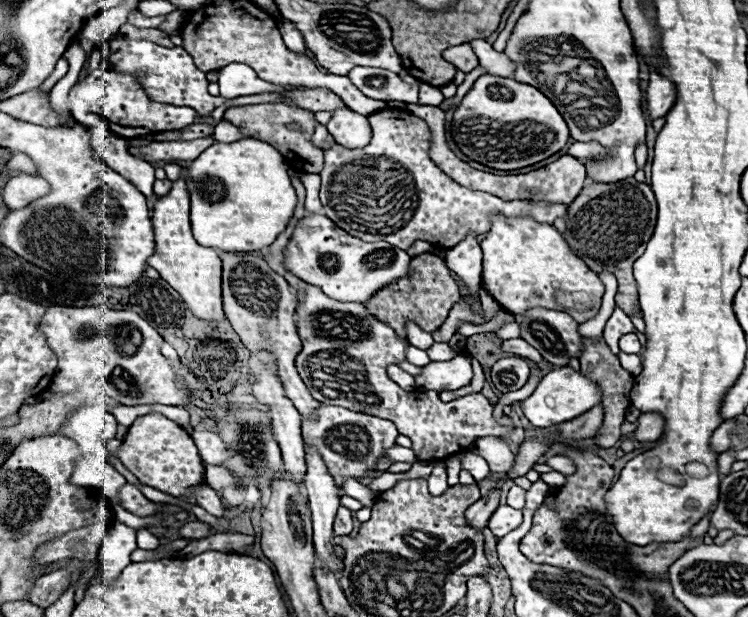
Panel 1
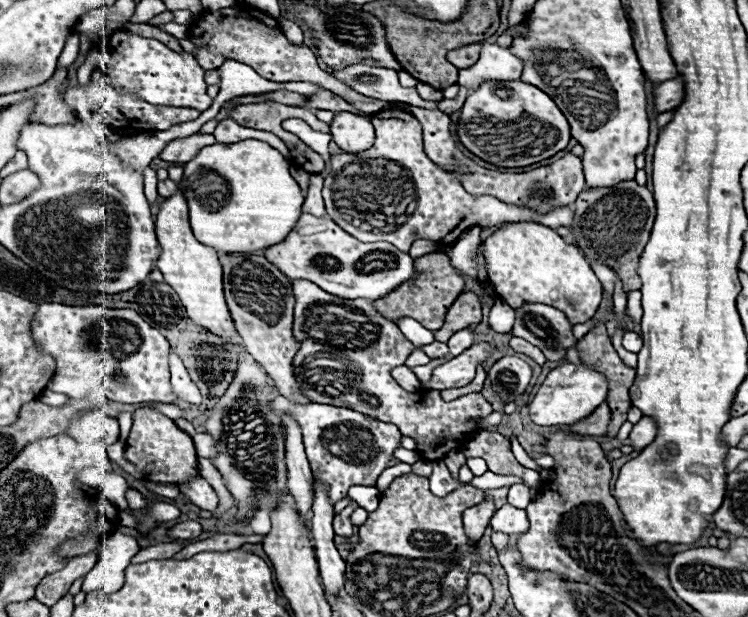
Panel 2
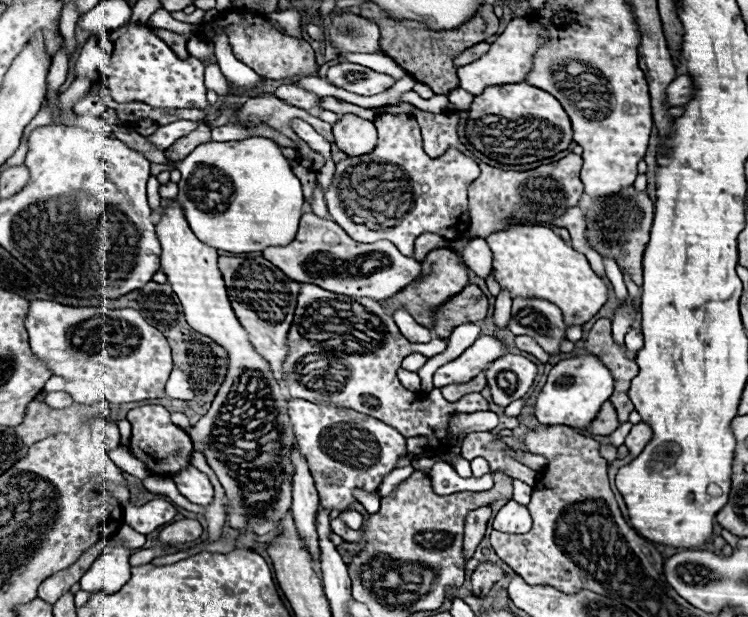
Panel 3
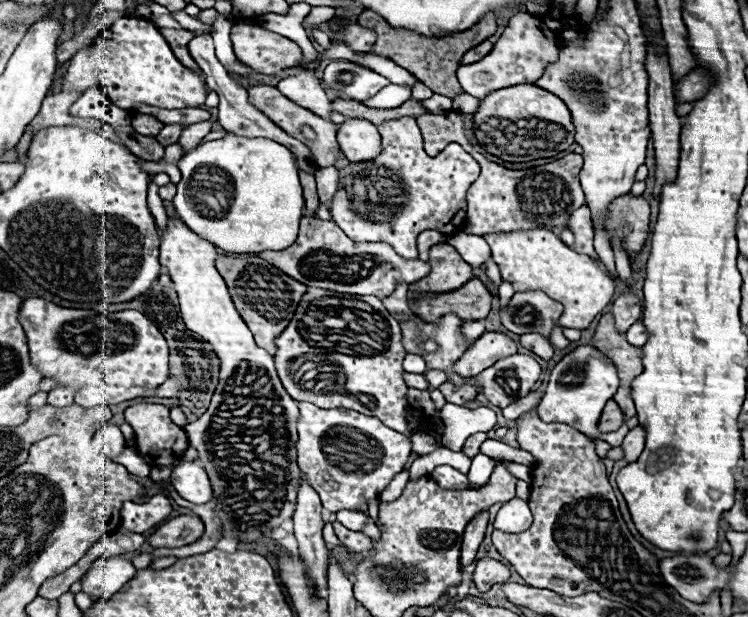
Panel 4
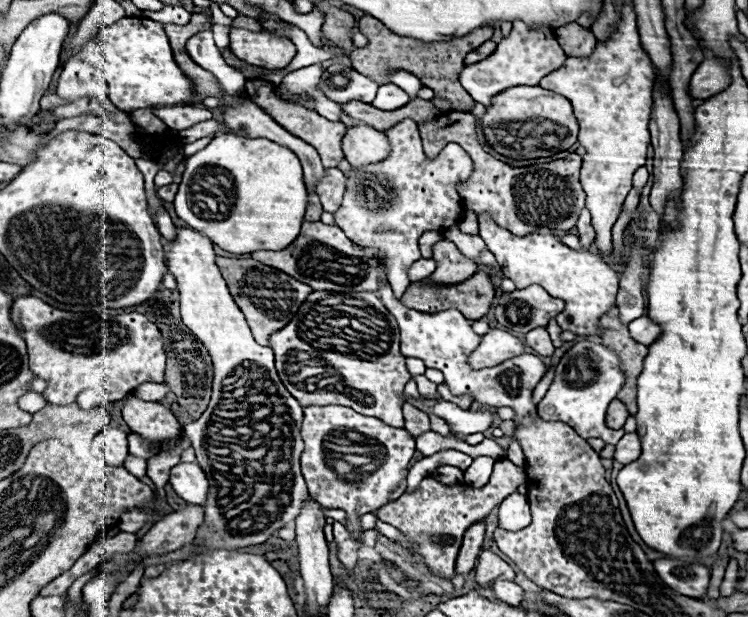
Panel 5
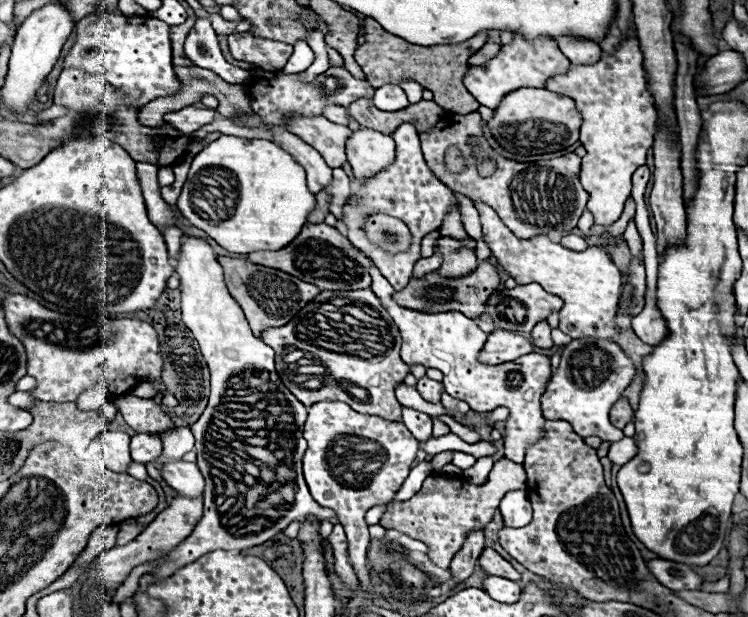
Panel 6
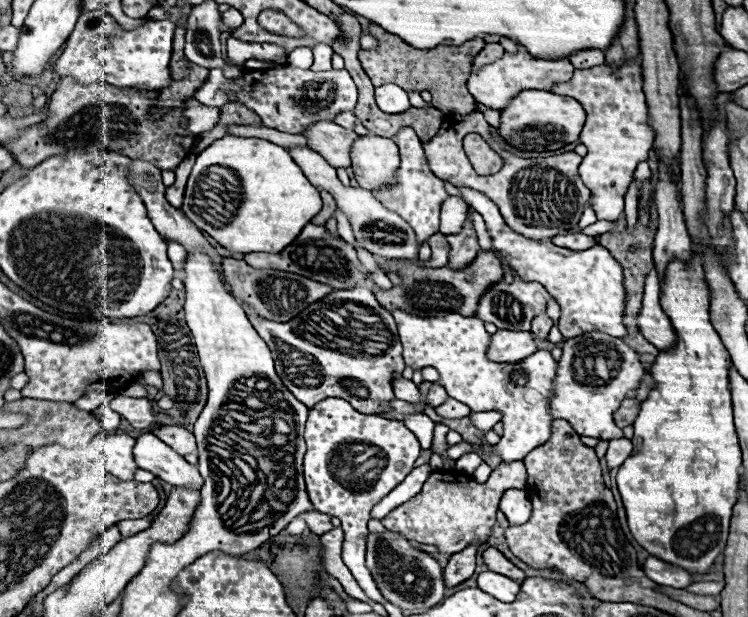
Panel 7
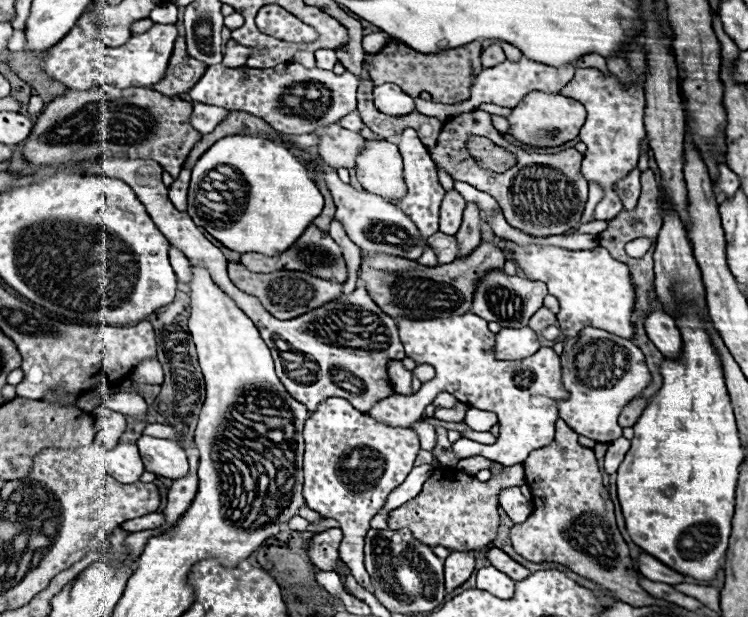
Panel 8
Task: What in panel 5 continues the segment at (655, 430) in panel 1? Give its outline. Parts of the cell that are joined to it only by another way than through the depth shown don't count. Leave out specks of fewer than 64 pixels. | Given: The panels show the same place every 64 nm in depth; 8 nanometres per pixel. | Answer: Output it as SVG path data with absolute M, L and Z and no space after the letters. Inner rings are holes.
M630 432L616 444L616 458L614 460L622 462L622 464L628 464L632 460L638 460L640 452L642 452L640 436L638 436L638 432Z

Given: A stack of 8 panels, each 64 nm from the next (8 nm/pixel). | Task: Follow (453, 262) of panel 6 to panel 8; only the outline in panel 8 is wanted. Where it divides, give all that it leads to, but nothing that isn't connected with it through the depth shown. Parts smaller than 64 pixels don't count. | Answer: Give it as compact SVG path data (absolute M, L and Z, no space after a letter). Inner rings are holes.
M466 204L462 226L456 232L456 244L460 248L460 256L456 258L468 256L468 252L472 252L476 244L480 244L480 210L476 208L476 204Z

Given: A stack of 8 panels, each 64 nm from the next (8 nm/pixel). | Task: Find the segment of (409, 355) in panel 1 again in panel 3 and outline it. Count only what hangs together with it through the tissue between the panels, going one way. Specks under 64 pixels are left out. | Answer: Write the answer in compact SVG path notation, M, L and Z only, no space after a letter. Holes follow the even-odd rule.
M410 354L404 362L402 362L402 366L406 368L406 370L412 370L412 372L416 372L420 366L424 366L426 364L426 356L422 356L422 354Z

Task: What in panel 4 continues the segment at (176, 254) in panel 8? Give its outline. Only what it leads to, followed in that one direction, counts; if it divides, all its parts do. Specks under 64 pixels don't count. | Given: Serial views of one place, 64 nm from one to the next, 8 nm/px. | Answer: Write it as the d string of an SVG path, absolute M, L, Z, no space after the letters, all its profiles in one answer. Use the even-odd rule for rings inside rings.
M154 182L148 184L148 206L150 206L152 216L156 218L156 226L158 226L160 230L164 230L168 216L166 216L166 210L164 210L164 206L162 206L162 200L160 200L160 196L158 196L158 186L156 186Z

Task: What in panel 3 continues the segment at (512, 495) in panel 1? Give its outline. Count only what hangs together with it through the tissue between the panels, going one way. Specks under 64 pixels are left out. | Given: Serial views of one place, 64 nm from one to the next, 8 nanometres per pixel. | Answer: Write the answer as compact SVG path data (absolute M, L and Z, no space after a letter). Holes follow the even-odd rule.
M520 480L513 481L513 496L512 499L521 505L527 506L530 502L532 487Z

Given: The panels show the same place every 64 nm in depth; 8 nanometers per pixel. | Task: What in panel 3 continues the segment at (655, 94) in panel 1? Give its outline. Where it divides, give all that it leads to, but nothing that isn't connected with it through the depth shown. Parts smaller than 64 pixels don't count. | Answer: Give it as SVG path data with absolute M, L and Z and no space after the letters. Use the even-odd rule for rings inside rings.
M682 74L676 80L672 80L672 84L668 84L668 88L666 88L666 106L668 108L684 106L692 98L692 94L694 94L694 88L692 88L690 76Z

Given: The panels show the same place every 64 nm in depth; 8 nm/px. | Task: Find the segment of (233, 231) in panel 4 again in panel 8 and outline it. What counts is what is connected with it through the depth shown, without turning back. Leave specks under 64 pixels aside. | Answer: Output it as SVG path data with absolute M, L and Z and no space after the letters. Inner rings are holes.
M226 136L220 138L192 168L188 189L187 213L195 224L208 230L218 242L234 252L260 252L276 256L288 250L298 236L320 216L324 198L318 186L308 178L306 168L290 154L288 148L260 136ZM216 164L228 164L238 170L248 184L248 204L244 202L210 202L196 200L200 183Z

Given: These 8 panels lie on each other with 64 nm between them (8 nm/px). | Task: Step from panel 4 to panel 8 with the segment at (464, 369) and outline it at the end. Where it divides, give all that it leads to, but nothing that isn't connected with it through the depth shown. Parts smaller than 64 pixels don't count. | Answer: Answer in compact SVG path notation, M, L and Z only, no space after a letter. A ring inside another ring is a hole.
M502 328L496 334L494 356L498 360L522 360L538 352L538 334L530 328Z

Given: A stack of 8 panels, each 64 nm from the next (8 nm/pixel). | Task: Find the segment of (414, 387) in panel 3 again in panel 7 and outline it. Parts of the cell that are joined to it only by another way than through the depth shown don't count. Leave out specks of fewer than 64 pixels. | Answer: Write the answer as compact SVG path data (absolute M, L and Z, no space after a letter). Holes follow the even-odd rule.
M432 382L432 388L430 388L428 394L426 394L426 402L428 402L430 406L440 406L440 404L444 404L446 398L448 398L448 394L444 392L444 388L440 388L440 384L434 384L434 382Z

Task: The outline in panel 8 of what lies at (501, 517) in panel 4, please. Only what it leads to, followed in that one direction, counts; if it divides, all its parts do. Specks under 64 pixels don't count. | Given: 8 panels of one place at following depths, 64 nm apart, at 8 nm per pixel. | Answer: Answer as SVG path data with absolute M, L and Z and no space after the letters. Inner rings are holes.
M520 488L502 490L500 506L514 524L522 524L526 520L526 516L530 514L530 500L520 492Z

